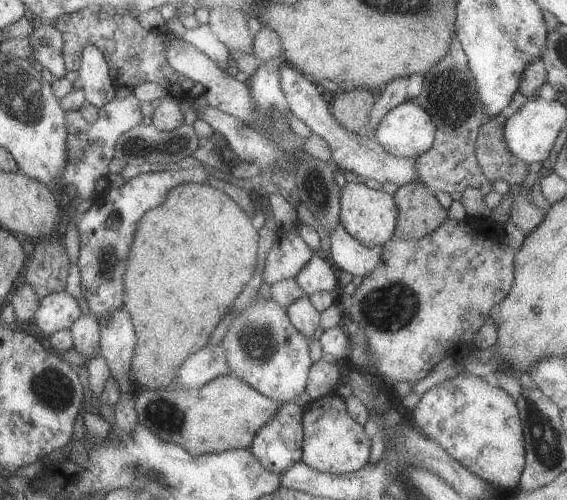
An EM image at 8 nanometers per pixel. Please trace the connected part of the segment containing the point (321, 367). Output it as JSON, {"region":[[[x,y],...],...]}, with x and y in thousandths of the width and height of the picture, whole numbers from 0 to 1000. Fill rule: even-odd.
{"region":[[[564,718],[547,730],[536,782],[549,800],[557,800],[573,788],[589,784],[605,758],[605,738],[596,736],[593,726]]]}

